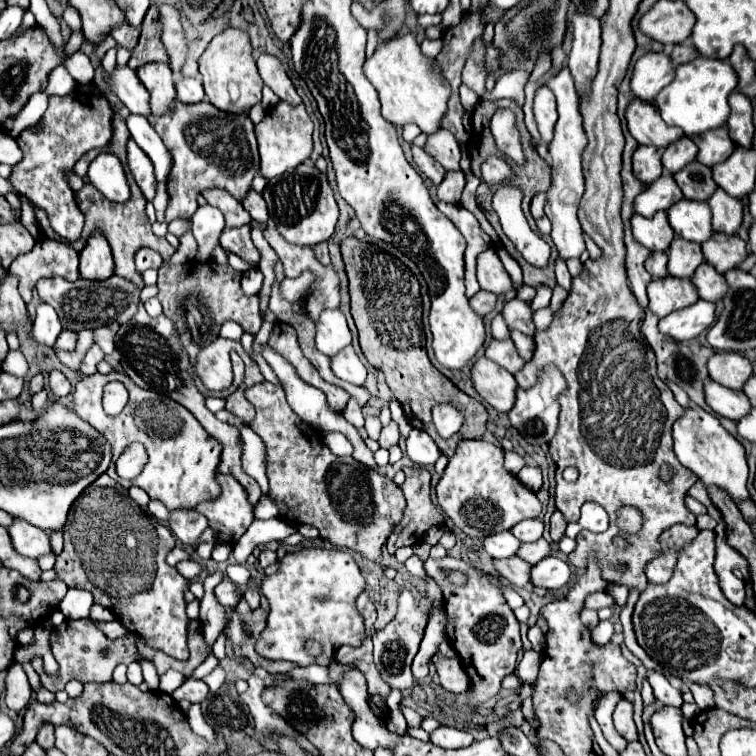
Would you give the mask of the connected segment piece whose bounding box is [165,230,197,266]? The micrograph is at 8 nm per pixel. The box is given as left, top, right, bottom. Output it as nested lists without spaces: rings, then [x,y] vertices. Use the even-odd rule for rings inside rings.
[[[187,230],[187,232],[181,236],[181,244],[179,244],[177,252],[175,252],[173,258],[171,258],[169,262],[165,262],[165,264],[171,264],[171,266],[173,266],[173,264],[189,262],[189,260],[195,258],[195,254],[197,254],[197,242],[195,242],[195,238],[193,238],[193,232]]]

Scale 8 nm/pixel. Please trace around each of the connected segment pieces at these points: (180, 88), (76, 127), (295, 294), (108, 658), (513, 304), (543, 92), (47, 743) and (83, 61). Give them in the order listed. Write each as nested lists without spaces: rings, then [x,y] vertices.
[[[181,78],[177,82],[177,100],[183,104],[197,104],[205,100],[205,92],[199,78]]]
[[[78,92],[66,96],[53,95],[49,98],[47,112],[41,118],[41,128],[23,130],[17,138],[17,144],[23,150],[23,160],[13,166],[9,180],[35,206],[49,214],[51,228],[67,242],[79,240],[83,230],[83,214],[75,204],[75,192],[67,184],[65,170],[71,170],[87,150],[109,144],[113,136],[111,118],[113,110],[107,98],[85,96]]]
[[[303,272],[299,278],[283,278],[279,290],[281,290],[281,296],[289,302],[297,302],[301,300],[303,292],[311,286],[311,282],[315,280],[315,276],[311,272]]]
[[[87,620],[65,622],[63,626],[55,628],[55,634],[51,636],[51,648],[53,648],[53,656],[59,664],[57,676],[45,674],[42,660],[32,660],[31,662],[35,672],[41,676],[41,684],[51,692],[63,690],[69,680],[79,680],[83,684],[109,682],[115,666],[117,664],[131,664],[135,660],[135,654],[137,654],[137,646],[135,646],[133,636],[129,632],[123,638],[109,640],[97,626],[91,626],[91,622],[87,622]]]
[[[513,298],[505,304],[503,308],[503,318],[507,322],[507,326],[513,330],[517,328],[519,332],[527,334],[527,336],[533,336],[535,334],[535,324],[533,324],[533,310],[527,302],[519,300],[519,298]]]
[[[541,86],[535,92],[533,114],[535,114],[535,122],[537,122],[537,128],[539,128],[541,140],[545,144],[549,144],[553,140],[553,130],[555,130],[555,122],[557,122],[557,110],[555,110],[555,96],[547,86]]]
[[[43,724],[41,728],[39,728],[39,734],[37,734],[37,744],[43,748],[43,750],[49,750],[51,746],[53,746],[53,742],[55,742],[55,738],[53,738],[53,726],[51,724]]]
[[[75,52],[73,56],[69,56],[65,60],[65,66],[67,66],[69,74],[77,80],[77,84],[87,86],[93,82],[93,66],[83,52]]]

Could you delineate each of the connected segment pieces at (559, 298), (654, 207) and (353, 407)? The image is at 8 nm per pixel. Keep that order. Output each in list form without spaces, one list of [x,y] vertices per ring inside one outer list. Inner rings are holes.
[[[556,286],[553,289],[552,298],[550,300],[550,308],[554,316],[556,316],[559,313],[559,310],[567,296],[568,292],[561,288],[560,286]]]
[[[661,176],[659,180],[655,180],[653,184],[647,186],[647,190],[643,194],[639,194],[639,198],[635,198],[635,212],[643,214],[647,218],[653,218],[659,210],[669,210],[675,202],[679,202],[683,198],[679,186],[675,184],[673,176]]]
[[[350,397],[347,408],[343,410],[343,416],[355,426],[355,428],[361,428],[363,426],[363,414],[361,414],[361,406]]]

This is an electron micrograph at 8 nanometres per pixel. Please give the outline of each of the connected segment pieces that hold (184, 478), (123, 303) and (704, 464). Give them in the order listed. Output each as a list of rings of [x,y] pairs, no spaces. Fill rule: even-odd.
[[[109,372],[109,374],[93,374],[83,378],[81,382],[77,382],[75,386],[75,410],[79,416],[83,416],[83,420],[91,422],[99,432],[105,434],[107,442],[111,442],[113,446],[113,460],[111,466],[107,470],[107,474],[111,478],[115,478],[121,486],[131,488],[131,486],[139,486],[143,488],[151,498],[161,500],[169,510],[175,508],[195,508],[199,502],[205,502],[207,498],[219,496],[219,484],[215,482],[215,474],[217,474],[217,464],[219,464],[219,442],[215,438],[211,438],[203,426],[197,422],[197,418],[193,414],[189,414],[181,404],[177,404],[175,400],[169,400],[163,394],[157,394],[153,390],[143,390],[139,388],[127,374],[123,372]],[[111,380],[119,380],[125,384],[127,392],[129,392],[129,402],[123,408],[123,412],[119,416],[109,416],[105,414],[103,406],[101,406],[101,396],[103,396],[103,386]],[[143,402],[151,402],[151,406],[143,408],[143,414],[139,416],[139,406]],[[133,442],[141,442],[147,450],[147,464],[143,468],[143,472],[133,478],[133,480],[123,480],[117,476],[115,472],[115,462],[117,458],[123,454],[123,450],[133,444]]]
[[[55,276],[55,278],[41,278],[35,288],[37,288],[39,298],[57,310],[63,328],[71,330],[71,332],[93,330],[99,326],[121,322],[123,316],[127,322],[127,318],[135,316],[135,310],[139,304],[139,288],[121,276],[111,276],[107,280],[79,278],[75,282],[69,282],[61,276]]]
[[[689,406],[683,410],[683,416],[675,420],[673,424],[673,450],[677,460],[693,470],[697,478],[703,480],[703,484],[715,484],[729,492],[733,500],[745,500],[749,498],[747,492],[747,460],[745,460],[745,448],[741,442],[737,442],[721,424],[719,420],[705,412],[699,406]]]

